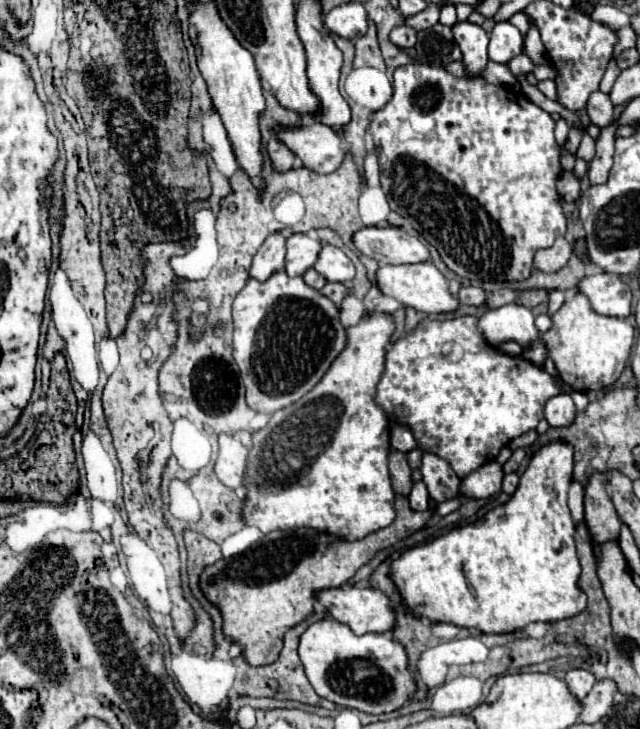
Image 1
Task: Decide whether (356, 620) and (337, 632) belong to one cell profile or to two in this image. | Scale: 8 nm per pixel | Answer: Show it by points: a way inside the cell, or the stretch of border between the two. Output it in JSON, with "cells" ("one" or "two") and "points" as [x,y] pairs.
{"cells":"two","points":[[327,616],[340,623],[344,623],[344,625],[348,625],[352,633],[356,635],[365,635],[366,633],[373,632],[391,633]]}

